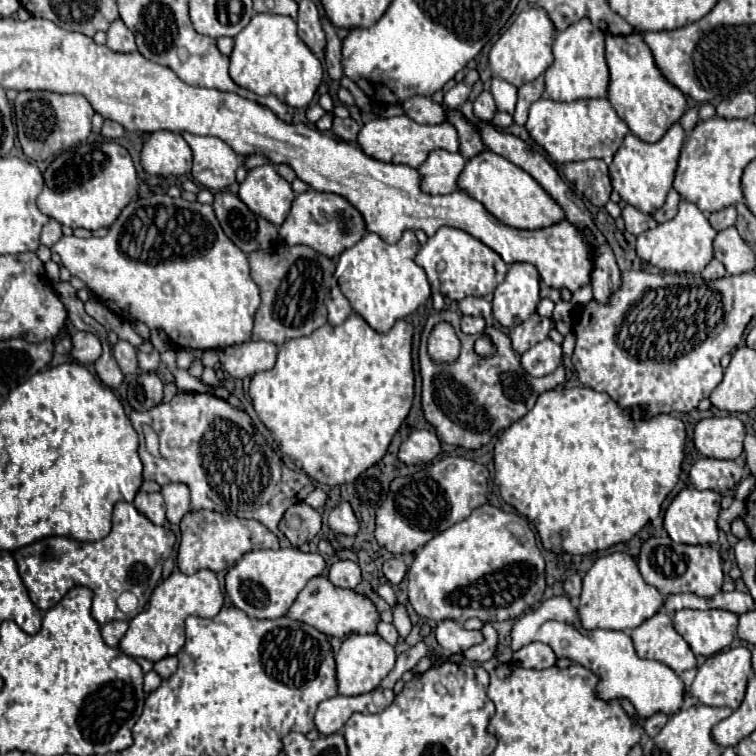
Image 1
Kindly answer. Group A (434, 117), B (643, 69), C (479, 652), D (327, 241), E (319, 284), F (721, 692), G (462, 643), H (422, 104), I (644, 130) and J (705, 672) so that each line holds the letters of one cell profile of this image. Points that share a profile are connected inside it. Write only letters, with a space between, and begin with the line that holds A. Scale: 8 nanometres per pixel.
A H
B I
C
D
E
F J
G

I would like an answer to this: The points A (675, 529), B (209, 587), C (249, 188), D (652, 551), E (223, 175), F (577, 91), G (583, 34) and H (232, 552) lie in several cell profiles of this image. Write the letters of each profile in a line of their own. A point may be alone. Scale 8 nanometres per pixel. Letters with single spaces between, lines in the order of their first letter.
A
B
C
D
E
F G
H

